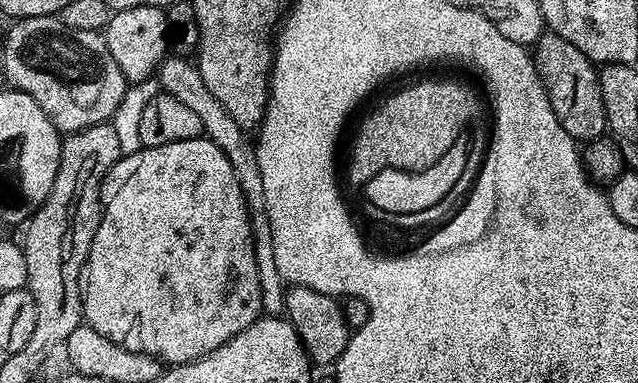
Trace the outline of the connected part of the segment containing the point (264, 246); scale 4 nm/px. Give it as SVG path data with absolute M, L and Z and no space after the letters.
M163 58L162 65L156 71L156 77L161 93L176 96L176 100L183 102L196 117L200 119L202 132L205 137L213 140L216 148L228 156L232 170L236 172L236 180L240 180L240 190L244 192L246 207L250 212L250 226L254 236L254 251L260 284L262 288L262 308L267 315L278 316L283 313L286 305L286 290L280 272L276 268L276 248L272 246L272 224L268 220L268 204L264 200L264 179L260 176L260 164L256 160L255 139L242 129L232 116L228 116L228 108L212 96L208 84L204 84L204 76L200 76L197 65L186 58Z

